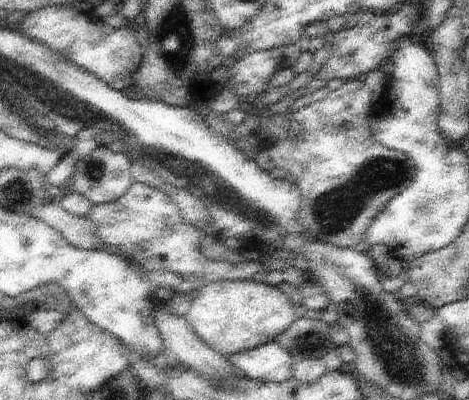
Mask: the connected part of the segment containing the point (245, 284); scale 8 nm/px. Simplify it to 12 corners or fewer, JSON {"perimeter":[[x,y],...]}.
{"perimeter":[[270,281],[200,286],[183,315],[226,357],[298,319]]}

